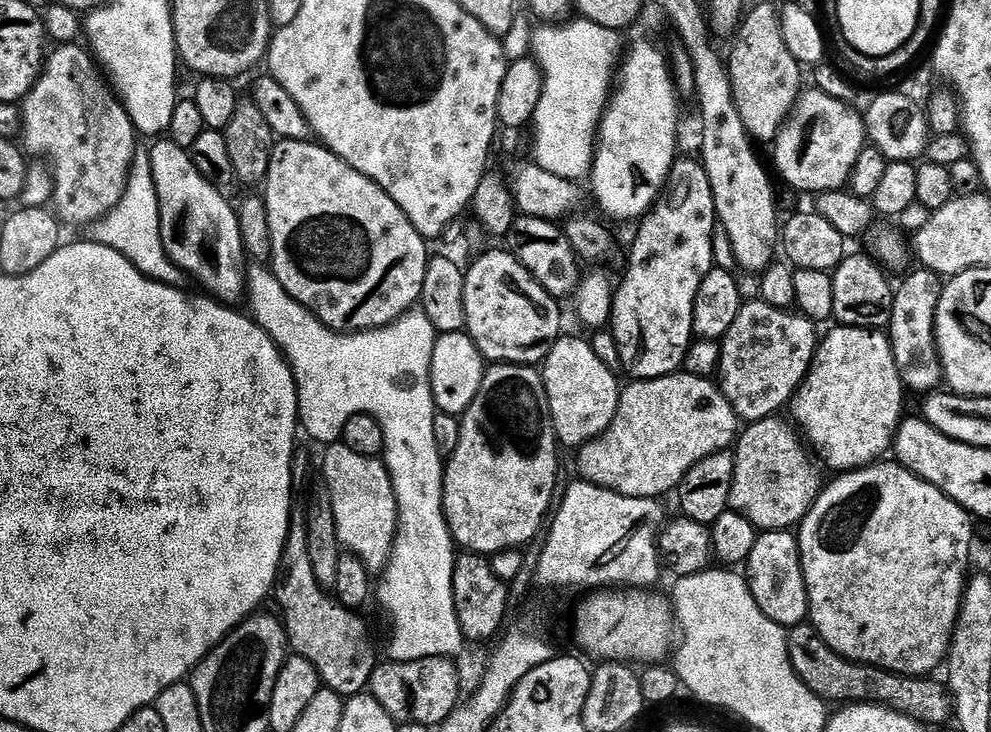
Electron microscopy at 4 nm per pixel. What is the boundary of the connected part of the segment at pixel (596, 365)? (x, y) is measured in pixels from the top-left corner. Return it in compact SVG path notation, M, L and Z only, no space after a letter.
M563 336L551 341L542 361L542 396L559 443L579 446L599 436L612 421L622 388L616 385L617 373L603 364L587 339Z

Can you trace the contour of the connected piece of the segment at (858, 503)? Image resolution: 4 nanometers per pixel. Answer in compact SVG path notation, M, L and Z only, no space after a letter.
M873 462L862 468L854 468L851 472L839 473L835 478L821 487L811 507L798 525L798 545L800 562L806 562L804 586L808 595L808 620L817 634L839 656L847 660L857 660L860 664L873 664L875 668L884 668L887 672L899 672L901 676L924 676L932 674L945 659L945 637L953 631L958 620L958 601L962 596L962 580L960 584L960 547L973 535L974 528L968 525L969 513L962 506L950 499L942 490L938 490L925 480L918 479L913 472L901 468L895 462Z

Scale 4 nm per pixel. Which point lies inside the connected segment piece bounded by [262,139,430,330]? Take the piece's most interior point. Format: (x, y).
(380, 256)

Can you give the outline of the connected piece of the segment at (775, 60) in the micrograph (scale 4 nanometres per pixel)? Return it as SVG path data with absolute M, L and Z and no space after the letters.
M768 4L749 7L730 43L732 53L726 56L726 67L734 106L753 141L771 141L787 119L802 72L801 65L786 50L786 42L782 42L777 9Z

